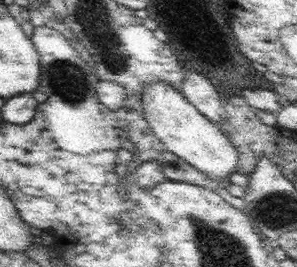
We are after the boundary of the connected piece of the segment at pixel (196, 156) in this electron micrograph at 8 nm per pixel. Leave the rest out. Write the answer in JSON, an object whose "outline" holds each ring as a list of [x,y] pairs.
{"outline":[[[155,83],[147,89],[143,95],[144,109],[150,128],[163,145],[166,152],[172,152],[174,155],[184,159],[190,166],[196,168],[200,174],[206,176],[209,183],[214,186],[219,183],[220,187],[228,189],[232,185],[232,175],[239,171],[239,156],[234,146],[230,145],[228,138],[218,126],[213,125],[208,118],[200,114],[198,110],[183,96],[182,93],[164,83]]]}

